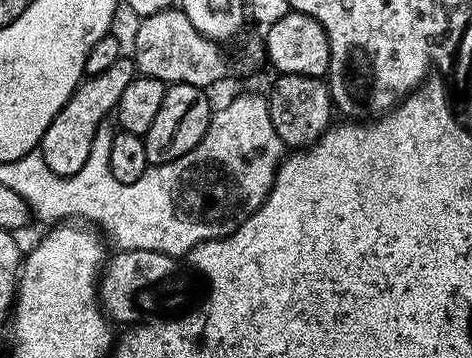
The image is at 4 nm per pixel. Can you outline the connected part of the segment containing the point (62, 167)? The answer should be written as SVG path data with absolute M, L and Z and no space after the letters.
M123 56L118 58L116 64L112 64L107 71L91 75L79 83L72 97L45 130L38 145L42 159L52 172L56 172L62 178L67 178L69 175L75 175L84 166L84 161L88 160L88 153L91 151L96 131L103 125L105 117L117 109L121 93L135 76L136 67L133 59Z

